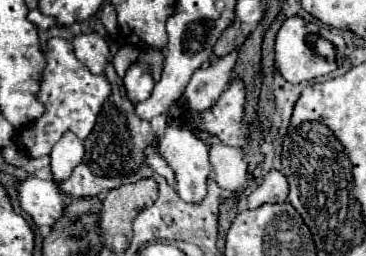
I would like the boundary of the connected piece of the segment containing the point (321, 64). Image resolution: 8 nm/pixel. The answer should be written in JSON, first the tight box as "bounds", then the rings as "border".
{"bounds":[276,16,346,84],"border":[[[300,16],[286,18],[286,22],[282,24],[282,28],[278,30],[278,36],[276,36],[276,66],[278,66],[280,74],[288,82],[292,82],[292,84],[308,82],[312,78],[318,78],[318,76],[324,76],[324,74],[334,72],[342,64],[346,42],[342,38],[336,38],[334,36],[332,44],[334,44],[334,50],[336,50],[336,60],[326,60],[324,56],[320,56],[316,52],[314,42],[312,42],[314,38],[322,38],[322,36],[324,36],[324,28],[320,24],[306,24]]]}

